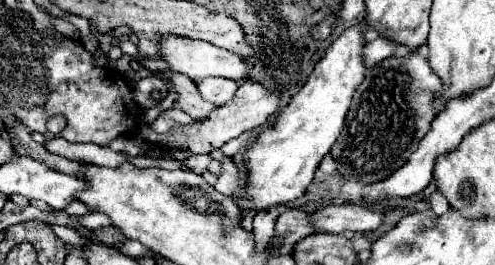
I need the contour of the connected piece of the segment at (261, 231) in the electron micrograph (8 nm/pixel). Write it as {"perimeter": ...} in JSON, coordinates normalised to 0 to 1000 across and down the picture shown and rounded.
{"perimeter":[[[547,781],[535,796],[523,796],[511,826],[511,872],[515,872],[515,917],[519,932],[539,932],[539,917],[547,909],[552,879],[556,879],[556,834],[564,819],[564,789]]]}

